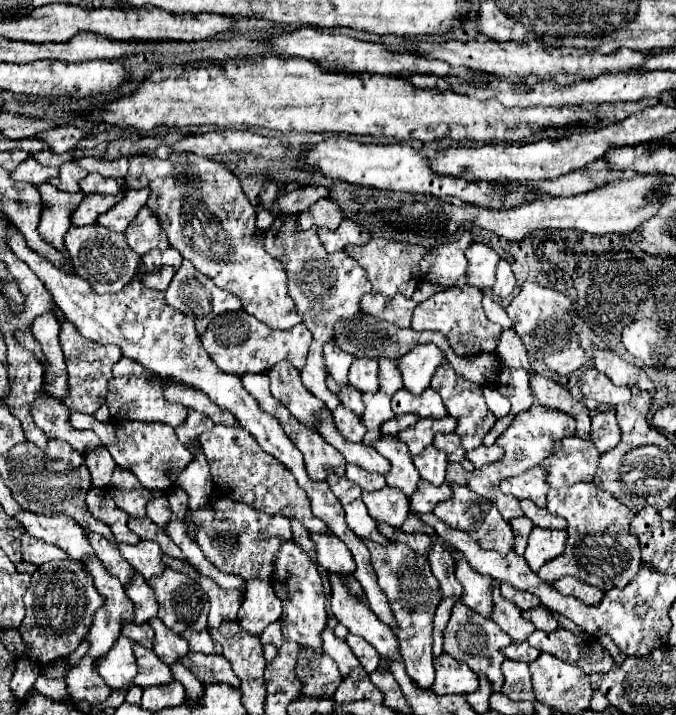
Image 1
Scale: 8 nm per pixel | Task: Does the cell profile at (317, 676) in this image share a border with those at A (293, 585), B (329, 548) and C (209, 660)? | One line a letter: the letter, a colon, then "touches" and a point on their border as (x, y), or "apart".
A: touches (311, 648)
B: apart
C: apart

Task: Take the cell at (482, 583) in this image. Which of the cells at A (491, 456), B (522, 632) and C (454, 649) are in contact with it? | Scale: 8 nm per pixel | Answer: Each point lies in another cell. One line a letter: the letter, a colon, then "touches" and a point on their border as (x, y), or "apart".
A: apart
B: touches (494, 606)
C: touches (475, 611)

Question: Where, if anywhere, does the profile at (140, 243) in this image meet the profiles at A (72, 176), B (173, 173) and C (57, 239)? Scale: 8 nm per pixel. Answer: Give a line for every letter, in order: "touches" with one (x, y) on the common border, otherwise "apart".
A: apart
B: touches (159, 224)
C: apart

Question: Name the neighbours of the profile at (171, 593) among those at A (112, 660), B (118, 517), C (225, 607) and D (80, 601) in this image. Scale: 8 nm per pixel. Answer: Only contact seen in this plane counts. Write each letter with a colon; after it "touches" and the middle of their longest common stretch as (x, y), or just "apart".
A: apart
B: apart
C: touches (207, 621)
D: apart

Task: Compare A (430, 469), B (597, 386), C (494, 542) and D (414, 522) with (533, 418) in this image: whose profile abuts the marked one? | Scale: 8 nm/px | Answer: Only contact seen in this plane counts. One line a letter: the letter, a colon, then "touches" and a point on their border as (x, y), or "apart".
A: touches (445, 472)
B: apart
C: touches (460, 483)
D: apart

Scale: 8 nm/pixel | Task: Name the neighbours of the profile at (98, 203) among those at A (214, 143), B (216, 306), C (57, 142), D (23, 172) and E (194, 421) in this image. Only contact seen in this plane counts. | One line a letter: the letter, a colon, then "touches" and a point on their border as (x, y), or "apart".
A: apart
B: apart
C: apart
D: apart
E: apart

